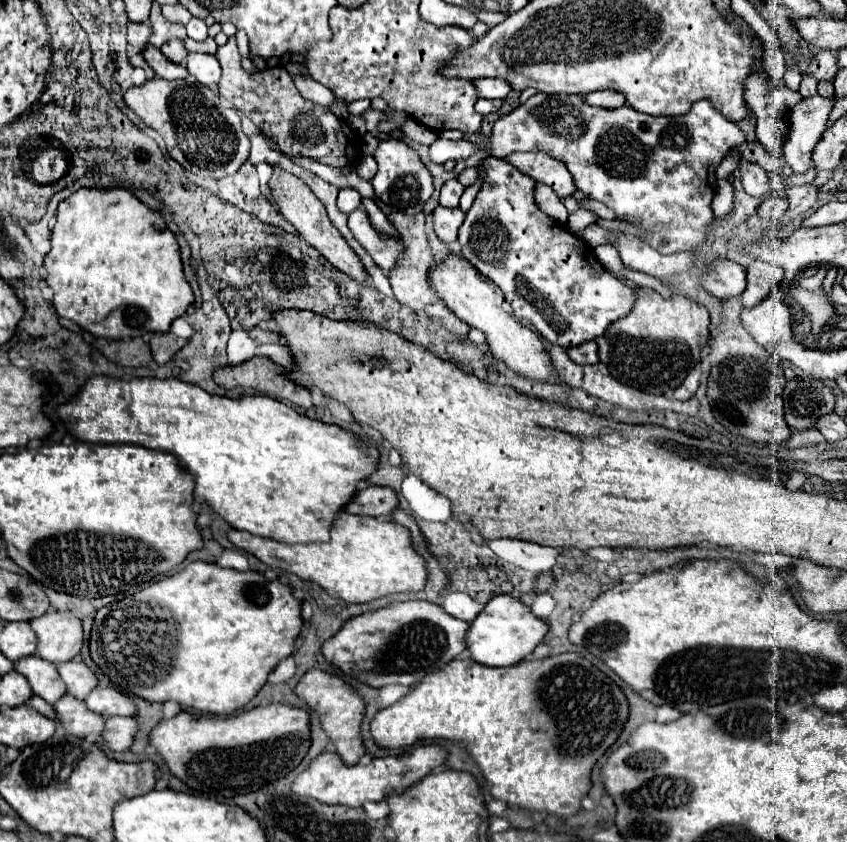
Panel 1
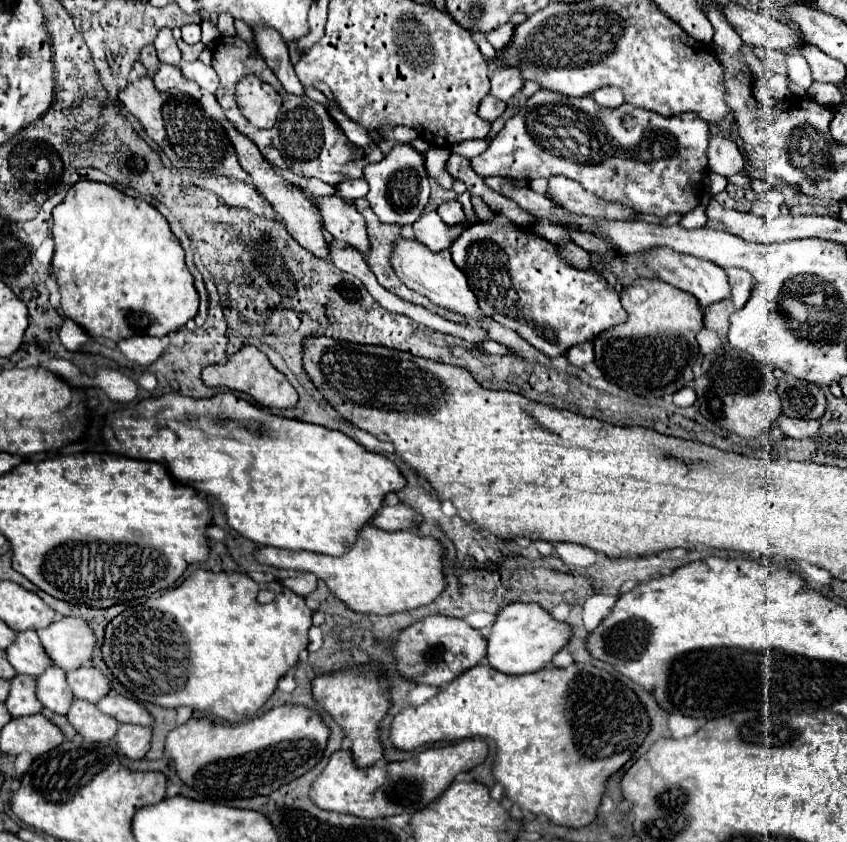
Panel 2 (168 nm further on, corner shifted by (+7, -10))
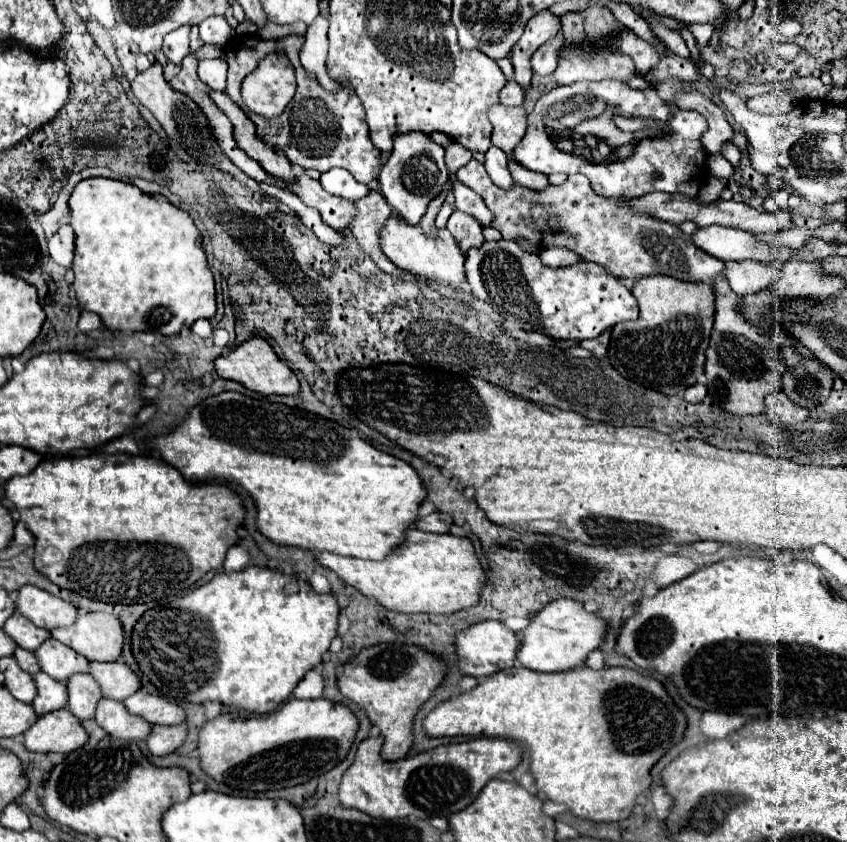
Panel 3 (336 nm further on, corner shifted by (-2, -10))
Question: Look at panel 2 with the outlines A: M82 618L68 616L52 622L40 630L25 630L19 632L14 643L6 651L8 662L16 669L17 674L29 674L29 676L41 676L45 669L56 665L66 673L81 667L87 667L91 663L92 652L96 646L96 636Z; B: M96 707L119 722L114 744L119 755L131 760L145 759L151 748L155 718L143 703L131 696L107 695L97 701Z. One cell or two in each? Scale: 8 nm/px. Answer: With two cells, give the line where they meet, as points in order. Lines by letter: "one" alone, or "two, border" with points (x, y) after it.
A: two, border (37, 631), (37, 638), (53, 664)
B: two, border (120, 724), (134, 723), (150, 727)

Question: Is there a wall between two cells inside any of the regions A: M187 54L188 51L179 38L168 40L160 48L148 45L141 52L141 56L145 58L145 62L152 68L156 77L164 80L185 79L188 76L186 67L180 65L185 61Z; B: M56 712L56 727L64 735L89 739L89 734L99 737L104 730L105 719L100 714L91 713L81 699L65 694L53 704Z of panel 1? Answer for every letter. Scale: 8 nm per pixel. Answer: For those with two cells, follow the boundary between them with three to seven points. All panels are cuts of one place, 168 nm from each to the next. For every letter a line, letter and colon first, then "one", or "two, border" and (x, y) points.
A: two, border (160, 48), (159, 50), (170, 61), (179, 64)
B: one

